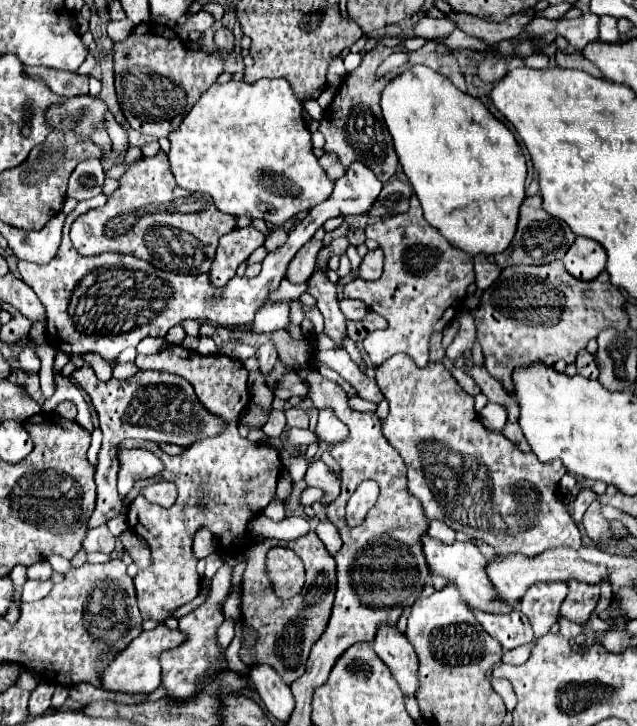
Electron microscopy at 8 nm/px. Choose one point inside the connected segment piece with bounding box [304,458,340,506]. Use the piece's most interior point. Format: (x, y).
(318, 475)

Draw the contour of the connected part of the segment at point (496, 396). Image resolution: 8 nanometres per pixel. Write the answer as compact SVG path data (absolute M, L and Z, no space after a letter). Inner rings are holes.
M472 366L472 368L466 370L466 372L468 372L468 374L476 380L476 384L482 388L482 394L488 398L488 402L498 402L498 404L502 404L502 406L506 408L510 422L514 422L514 420L518 418L516 400L512 400L512 398L508 396L508 392L504 390L502 382L498 382L496 378L492 378L492 376L484 370L484 366Z

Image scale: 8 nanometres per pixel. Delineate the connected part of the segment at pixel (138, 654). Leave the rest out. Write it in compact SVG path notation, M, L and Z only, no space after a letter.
M160 624L158 628L150 632L142 632L138 638L134 638L122 652L116 654L114 660L106 664L106 668L100 672L100 684L108 692L124 692L124 694L148 694L160 686L160 652L164 648L174 648L180 644L184 636L180 636L178 630L170 630L166 624Z

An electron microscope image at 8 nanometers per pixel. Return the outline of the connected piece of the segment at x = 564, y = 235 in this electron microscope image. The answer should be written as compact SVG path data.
M532 196L522 202L516 236L514 236L512 244L502 254L496 256L496 260L498 260L496 264L500 268L516 266L516 264L548 264L552 260L562 258L568 252L568 248L574 244L574 240L576 240L576 236L570 232L570 228L564 222L554 220L552 216L548 216L542 210L542 198Z

